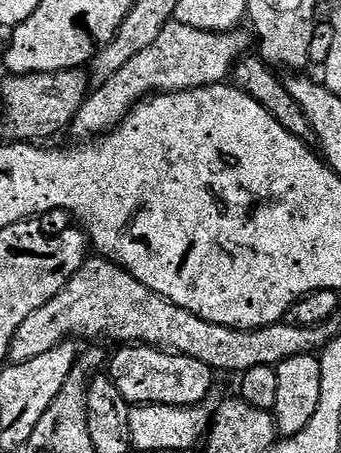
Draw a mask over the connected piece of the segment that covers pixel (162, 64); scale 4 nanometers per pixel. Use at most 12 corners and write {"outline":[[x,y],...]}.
{"outline":[[175,20],[100,82],[71,133],[108,133],[138,101],[222,84],[250,52],[238,27]]}

